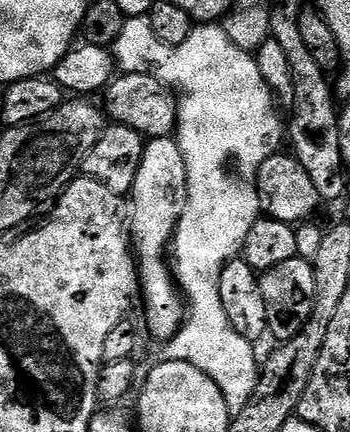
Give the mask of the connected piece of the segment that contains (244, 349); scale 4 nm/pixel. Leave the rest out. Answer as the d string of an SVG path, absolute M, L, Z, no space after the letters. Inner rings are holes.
M148 16L126 17L119 39L111 46L116 68L121 73L152 73L159 83L172 91L177 99L177 128L175 140L181 148L183 163L187 171L189 194L183 207L183 215L177 220L177 229L171 242L171 272L187 302L187 316L181 322L181 329L164 342L164 360L191 363L199 367L223 391L223 399L231 411L247 407L257 389L259 357L253 354L254 342L248 341L227 319L223 311L223 299L219 299L219 275L228 261L242 256L247 234L262 216L260 195L257 193L257 172L265 160L279 153L283 145L283 117L269 85L257 66L256 56L247 50L240 50L217 23L201 23L193 28L191 35L178 45L168 45L151 31ZM229 161L237 164L241 177L229 174Z

